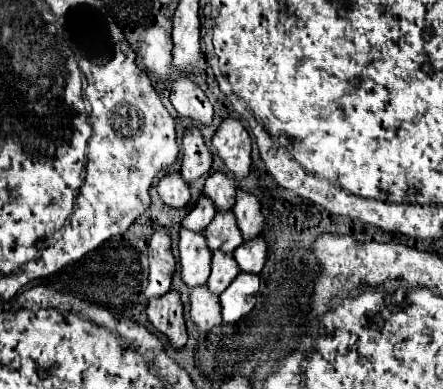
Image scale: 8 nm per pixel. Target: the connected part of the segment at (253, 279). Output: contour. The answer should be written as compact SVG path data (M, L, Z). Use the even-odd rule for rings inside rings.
M239 272L237 278L225 288L221 298L223 320L237 322L245 314L249 314L255 306L255 294L259 292L259 276Z

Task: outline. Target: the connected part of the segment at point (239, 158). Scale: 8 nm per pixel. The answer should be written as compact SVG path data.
M225 118L215 130L213 146L217 148L221 160L225 160L225 166L233 178L241 180L249 174L251 138L239 120Z

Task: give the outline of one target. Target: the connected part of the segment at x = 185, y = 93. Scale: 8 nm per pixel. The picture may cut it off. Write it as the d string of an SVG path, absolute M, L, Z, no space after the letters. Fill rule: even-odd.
M179 76L171 84L171 104L179 116L189 118L193 124L209 126L213 122L213 106L205 92L187 76Z

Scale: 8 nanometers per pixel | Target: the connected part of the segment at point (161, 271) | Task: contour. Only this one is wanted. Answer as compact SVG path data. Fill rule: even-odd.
M155 232L149 240L149 284L147 300L165 294L171 288L175 272L175 256L171 252L171 238L165 232Z

